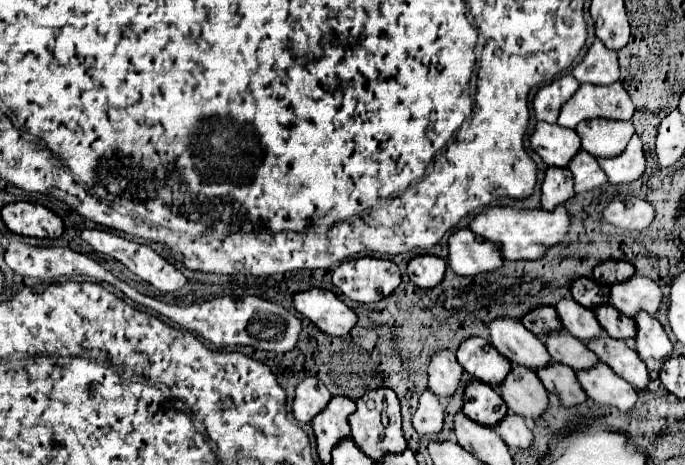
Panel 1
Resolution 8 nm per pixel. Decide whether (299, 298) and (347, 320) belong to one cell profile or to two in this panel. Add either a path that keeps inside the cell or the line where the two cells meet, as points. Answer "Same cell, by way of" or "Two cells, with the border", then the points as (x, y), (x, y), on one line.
Same cell, by way of (326, 305)

